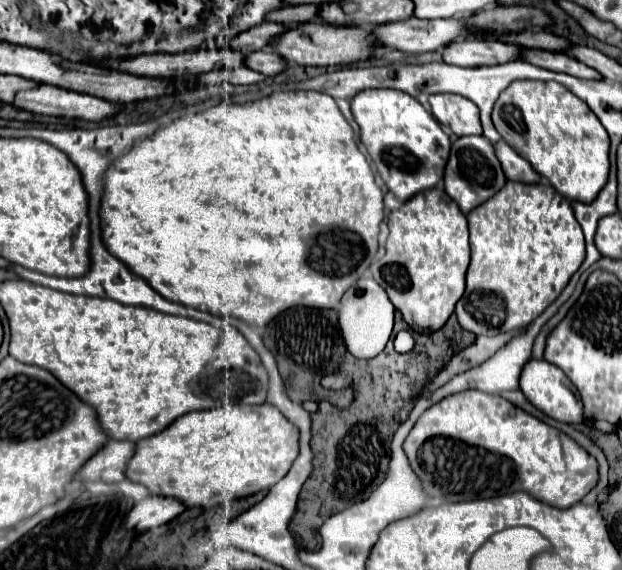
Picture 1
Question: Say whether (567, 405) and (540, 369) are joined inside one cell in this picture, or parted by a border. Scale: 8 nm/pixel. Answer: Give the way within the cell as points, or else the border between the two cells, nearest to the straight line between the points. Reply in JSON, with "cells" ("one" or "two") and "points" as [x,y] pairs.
{"cells":"one","points":[[553,388],[543,385]]}

